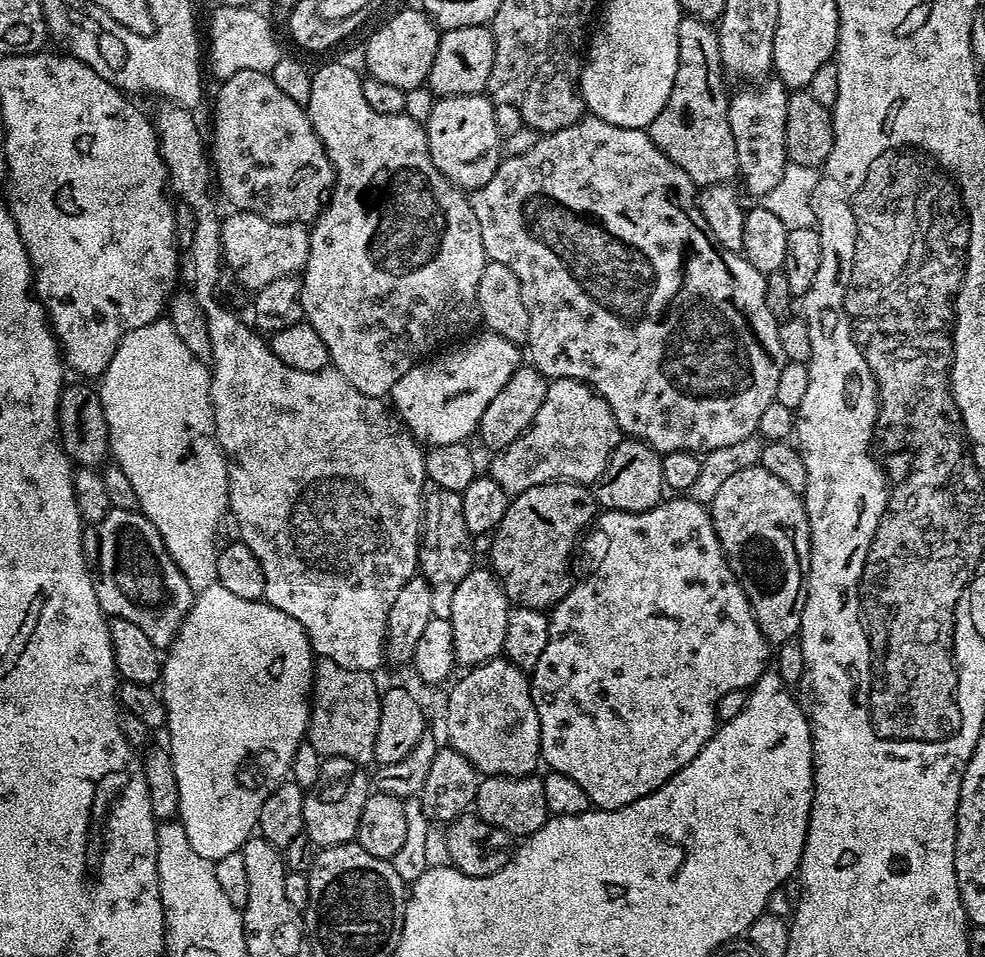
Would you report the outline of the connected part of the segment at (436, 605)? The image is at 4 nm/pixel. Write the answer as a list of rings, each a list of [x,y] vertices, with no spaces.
[[[433,487],[424,497],[424,522],[420,533],[419,575],[423,576],[430,588],[430,606],[437,620],[450,618],[450,602],[458,582],[474,567],[472,561],[474,537],[466,530],[462,519],[462,498],[460,493]]]

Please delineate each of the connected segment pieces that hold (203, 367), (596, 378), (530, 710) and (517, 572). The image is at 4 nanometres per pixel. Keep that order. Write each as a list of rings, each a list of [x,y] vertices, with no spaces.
[[[161,318],[150,322],[146,326],[138,326],[138,330],[130,330],[116,345],[114,354],[108,363],[108,369],[98,384],[102,410],[106,414],[106,426],[108,427],[108,447],[111,459],[118,466],[122,466],[122,471],[126,473],[126,478],[130,478],[130,486],[134,486],[134,494],[138,494],[140,503],[139,511],[143,512],[145,518],[149,520],[158,530],[162,538],[165,550],[174,558],[178,570],[190,582],[193,590],[208,588],[217,583],[215,574],[216,556],[218,553],[218,543],[216,544],[216,531],[220,528],[220,519],[226,516],[229,511],[228,506],[228,462],[224,459],[224,454],[220,450],[220,445],[216,443],[216,427],[212,417],[212,403],[210,402],[210,368],[205,361],[194,358],[190,354],[190,349],[182,343],[182,338],[174,334],[174,326],[167,318]]]
[[[585,115],[577,124],[571,124],[557,132],[541,135],[540,140],[536,145],[530,147],[528,153],[501,159],[499,166],[496,167],[494,174],[490,178],[490,182],[486,182],[480,188],[475,189],[471,193],[470,199],[472,209],[474,210],[474,218],[478,218],[478,230],[482,230],[482,246],[484,247],[485,257],[488,260],[502,262],[506,266],[510,266],[510,270],[514,272],[514,278],[520,283],[522,302],[526,306],[527,316],[530,317],[526,352],[528,351],[532,355],[530,364],[537,372],[543,374],[549,381],[581,380],[581,382],[587,384],[589,388],[598,393],[610,406],[621,433],[625,437],[640,440],[643,444],[648,444],[654,451],[661,454],[667,452],[707,454],[714,450],[722,450],[722,446],[734,446],[734,442],[742,442],[746,438],[757,435],[758,418],[762,418],[762,410],[766,410],[766,406],[770,406],[775,401],[776,391],[778,390],[778,377],[782,375],[782,366],[786,363],[782,354],[782,346],[778,343],[778,321],[772,317],[769,308],[766,306],[765,273],[754,270],[754,266],[750,266],[750,262],[744,259],[743,255],[721,251],[716,241],[713,240],[712,235],[708,232],[708,223],[700,212],[697,185],[692,183],[692,179],[681,168],[674,166],[674,162],[670,162],[670,158],[666,158],[666,154],[662,154],[662,150],[658,150],[658,146],[654,146],[654,142],[649,138],[645,129],[614,126],[610,122],[599,120],[597,116]]]
[[[503,658],[488,660],[485,664],[469,667],[468,672],[448,692],[448,713],[444,716],[444,728],[448,731],[447,743],[462,758],[476,767],[484,776],[530,776],[541,763],[540,723],[532,701],[532,685],[529,677]]]
[[[539,484],[509,499],[506,514],[491,537],[490,568],[513,605],[548,610],[560,603],[574,583],[573,577],[568,577],[568,555],[576,535],[583,524],[593,523],[597,516],[596,497],[583,484]]]

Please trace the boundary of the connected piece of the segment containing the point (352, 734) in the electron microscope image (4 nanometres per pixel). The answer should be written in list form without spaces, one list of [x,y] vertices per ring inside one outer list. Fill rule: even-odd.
[[[317,659],[314,664],[312,690],[310,693],[310,711],[308,713],[308,731],[306,742],[318,750],[321,758],[337,756],[350,758],[361,766],[371,765],[374,761],[374,738],[378,735],[378,714],[380,713],[381,689],[376,689],[377,677],[370,672],[346,670],[338,662]]]

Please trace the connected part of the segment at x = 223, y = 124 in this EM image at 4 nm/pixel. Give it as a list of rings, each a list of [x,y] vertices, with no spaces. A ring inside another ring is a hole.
[[[238,70],[237,73],[229,76],[219,86],[221,88],[216,92],[216,117],[212,120],[212,140],[210,136],[210,163],[214,169],[214,180],[218,188],[220,184],[221,194],[232,203],[231,207],[233,209],[241,212],[253,212],[262,218],[274,221],[275,224],[311,225],[320,215],[320,210],[326,203],[326,197],[329,195],[332,181],[335,179],[335,172],[320,139],[316,137],[312,130],[312,123],[308,121],[305,105],[294,102],[292,98],[286,98],[286,94],[282,94],[282,90],[278,90],[278,86],[274,86],[271,75],[258,70]]]

